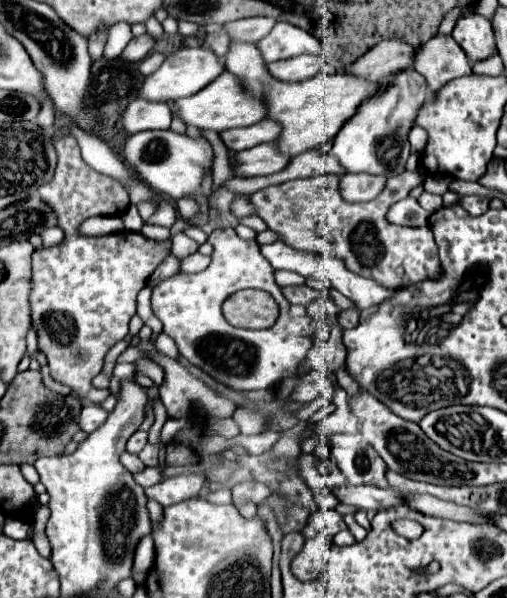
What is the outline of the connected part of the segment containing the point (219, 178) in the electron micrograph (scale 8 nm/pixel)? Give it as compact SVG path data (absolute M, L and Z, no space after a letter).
M202 130L202 134L210 142L214 152L212 165L213 189L217 189L226 180L234 177L229 164L228 149L219 137L219 134L211 130Z

